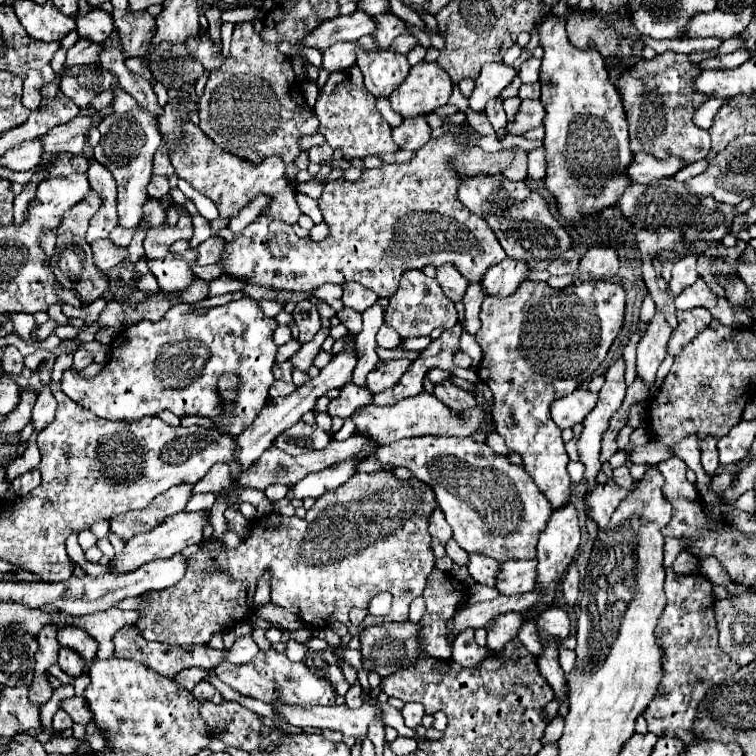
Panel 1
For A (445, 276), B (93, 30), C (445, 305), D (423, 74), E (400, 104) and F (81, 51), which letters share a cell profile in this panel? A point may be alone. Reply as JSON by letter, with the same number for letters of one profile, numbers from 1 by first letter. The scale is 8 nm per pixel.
{"A":1,"B":2,"C":3,"D":4,"E":4,"F":5}

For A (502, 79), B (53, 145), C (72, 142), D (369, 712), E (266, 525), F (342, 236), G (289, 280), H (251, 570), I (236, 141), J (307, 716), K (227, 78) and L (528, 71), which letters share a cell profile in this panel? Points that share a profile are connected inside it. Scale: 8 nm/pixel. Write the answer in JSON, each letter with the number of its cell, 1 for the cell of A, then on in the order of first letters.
{"A":1,"B":2,"C":2,"D":3,"E":4,"F":5,"G":5,"H":4,"I":6,"J":3,"K":6,"L":7}

